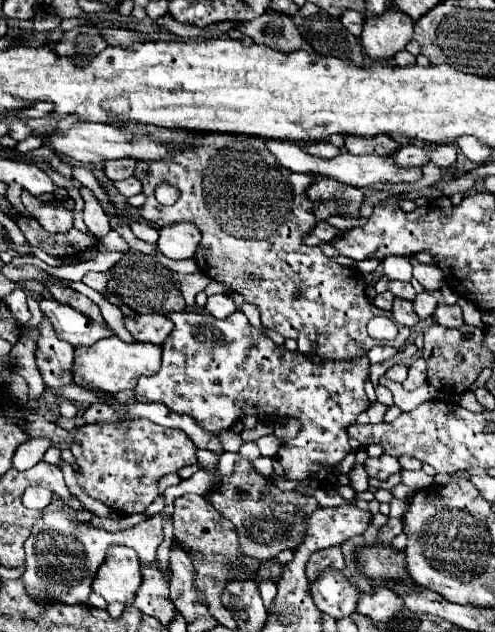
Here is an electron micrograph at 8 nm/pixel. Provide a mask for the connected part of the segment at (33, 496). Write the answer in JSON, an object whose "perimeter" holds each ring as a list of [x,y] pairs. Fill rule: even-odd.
{"perimeter":[[[28,487],[22,495],[22,503],[28,509],[36,509],[36,511],[42,511],[44,507],[48,507],[50,501],[52,501],[52,493],[44,487]]]}

